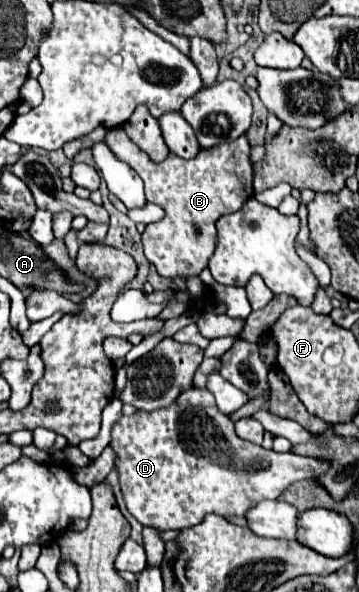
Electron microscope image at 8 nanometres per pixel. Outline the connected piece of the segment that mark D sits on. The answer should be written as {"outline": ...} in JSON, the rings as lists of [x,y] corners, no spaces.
{"outline":[[[195,385],[189,387],[189,391],[183,391],[173,407],[157,409],[153,413],[137,411],[133,415],[121,415],[111,431],[109,447],[111,445],[117,455],[115,467],[119,471],[119,485],[129,513],[143,527],[153,527],[157,531],[195,527],[209,513],[223,517],[245,515],[259,501],[277,499],[291,483],[311,479],[313,475],[321,475],[329,469],[329,463],[325,461],[267,451],[261,445],[239,439],[233,421],[217,409],[213,395],[207,389],[197,389]]]}

